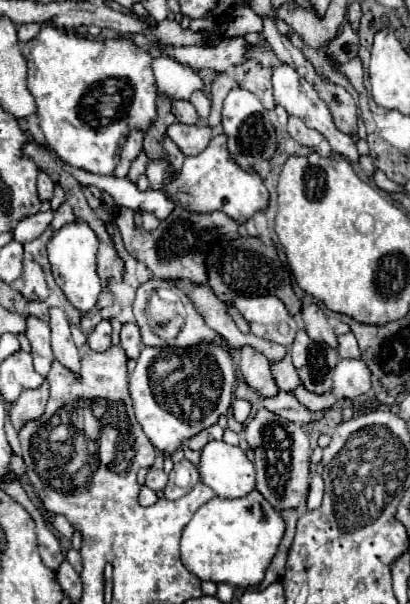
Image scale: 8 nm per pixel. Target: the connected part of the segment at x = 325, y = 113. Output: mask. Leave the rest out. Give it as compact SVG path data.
M281 64L281 66L277 66L277 68L273 70L273 96L275 96L275 102L287 110L287 114L299 116L309 128L313 128L313 130L317 130L319 134L323 134L325 140L331 144L331 150L333 150L333 152L345 156L345 158L351 160L351 162L357 162L359 152L357 152L357 148L355 148L353 138L351 138L349 134L343 134L343 132L335 126L333 118L331 118L331 112L329 112L329 106L319 98L317 90L315 90L303 76L299 76L297 70L291 68L289 64Z

